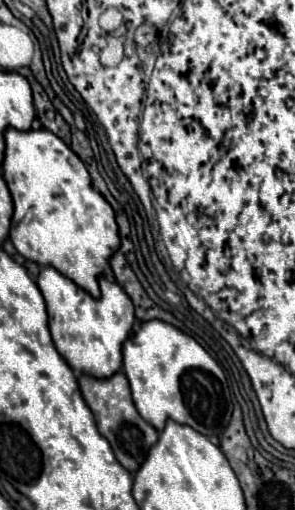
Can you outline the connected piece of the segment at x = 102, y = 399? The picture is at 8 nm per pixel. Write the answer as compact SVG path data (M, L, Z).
M121 371L113 373L113 377L109 377L109 379L97 379L97 377L83 373L83 375L79 375L79 389L81 389L89 409L95 415L99 433L109 441L117 461L129 473L135 473L141 467L141 461L145 461L145 453L149 451L149 445L153 445L159 435L157 435L157 429L137 413L133 399L131 399L127 377Z

